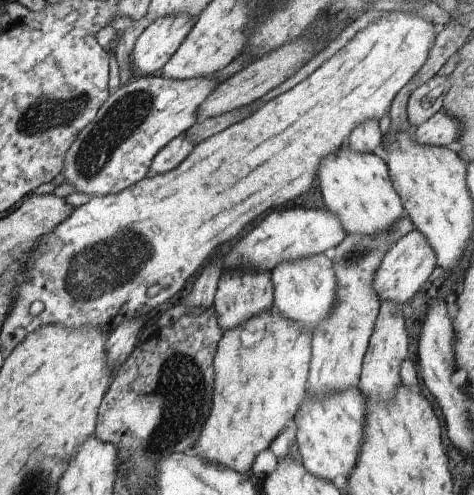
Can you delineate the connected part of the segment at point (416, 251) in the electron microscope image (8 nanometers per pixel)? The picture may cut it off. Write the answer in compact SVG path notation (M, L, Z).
M414 229L398 239L397 243L391 246L384 255L373 278L374 290L379 294L381 302L394 301L403 304L422 288L422 284L428 282L428 277L434 272L436 266L435 250L420 229Z

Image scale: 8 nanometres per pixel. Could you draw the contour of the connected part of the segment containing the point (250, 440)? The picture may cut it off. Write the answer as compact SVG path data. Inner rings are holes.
M275 306L223 331L215 359L212 412L192 448L194 454L241 473L251 474L256 456L295 418L307 394L311 330L286 318Z

